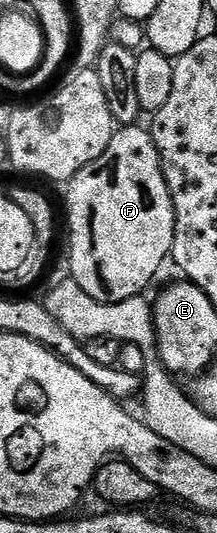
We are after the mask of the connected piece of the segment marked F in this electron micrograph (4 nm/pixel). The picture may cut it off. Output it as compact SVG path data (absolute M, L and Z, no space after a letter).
M140 124L118 128L113 134L111 143L107 143L107 151L103 151L103 155L99 155L99 159L95 159L95 163L87 163L87 167L83 167L83 171L79 171L67 183L66 189L69 190L65 193L65 213L69 216L69 246L67 246L67 252L71 279L75 283L79 283L79 287L83 287L83 291L87 291L87 295L91 295L91 299L99 299L103 303L119 303L132 297L142 296L146 292L145 288L152 283L153 276L160 271L161 264L170 260L173 251L175 211L173 210L171 191L167 191L167 179L163 179L159 151L153 142L152 132L148 128L141 128Z

